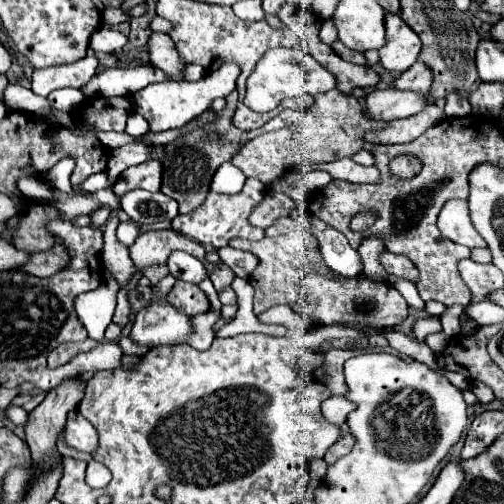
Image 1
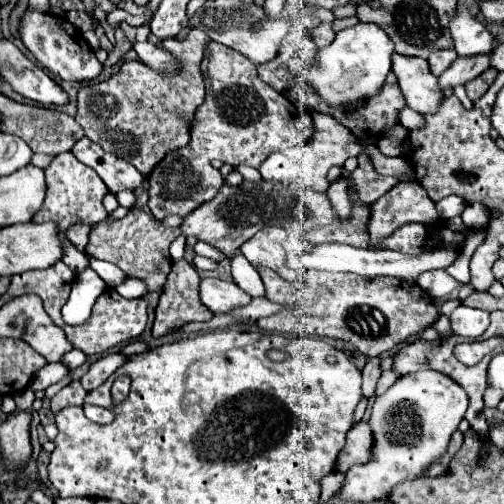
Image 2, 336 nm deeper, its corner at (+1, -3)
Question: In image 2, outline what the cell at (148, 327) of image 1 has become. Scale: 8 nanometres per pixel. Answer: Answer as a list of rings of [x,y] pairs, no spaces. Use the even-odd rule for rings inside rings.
[[[180,235],[169,248],[169,253],[173,261],[178,261],[184,258],[186,247],[186,237],[184,235]]]

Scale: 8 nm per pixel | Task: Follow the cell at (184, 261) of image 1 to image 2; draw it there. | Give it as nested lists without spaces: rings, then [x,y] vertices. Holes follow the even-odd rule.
[[[204,278],[200,282],[200,298],[212,314],[228,314],[234,308],[250,304],[252,300],[252,296],[234,282],[224,282],[218,278]]]

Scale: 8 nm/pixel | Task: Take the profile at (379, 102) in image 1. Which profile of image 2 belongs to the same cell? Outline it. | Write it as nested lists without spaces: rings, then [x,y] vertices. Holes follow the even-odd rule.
[[[480,54],[480,56],[472,56],[472,58],[456,58],[450,68],[440,76],[440,88],[446,86],[460,86],[466,84],[468,80],[480,76],[486,68],[490,66],[490,54]]]

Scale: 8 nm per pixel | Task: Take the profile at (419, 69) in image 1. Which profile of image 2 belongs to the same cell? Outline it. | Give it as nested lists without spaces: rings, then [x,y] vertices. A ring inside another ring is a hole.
[[[436,50],[436,52],[432,52],[430,58],[428,58],[428,64],[430,64],[432,74],[440,76],[440,74],[452,64],[452,60],[454,60],[456,56],[458,56],[456,50]]]

